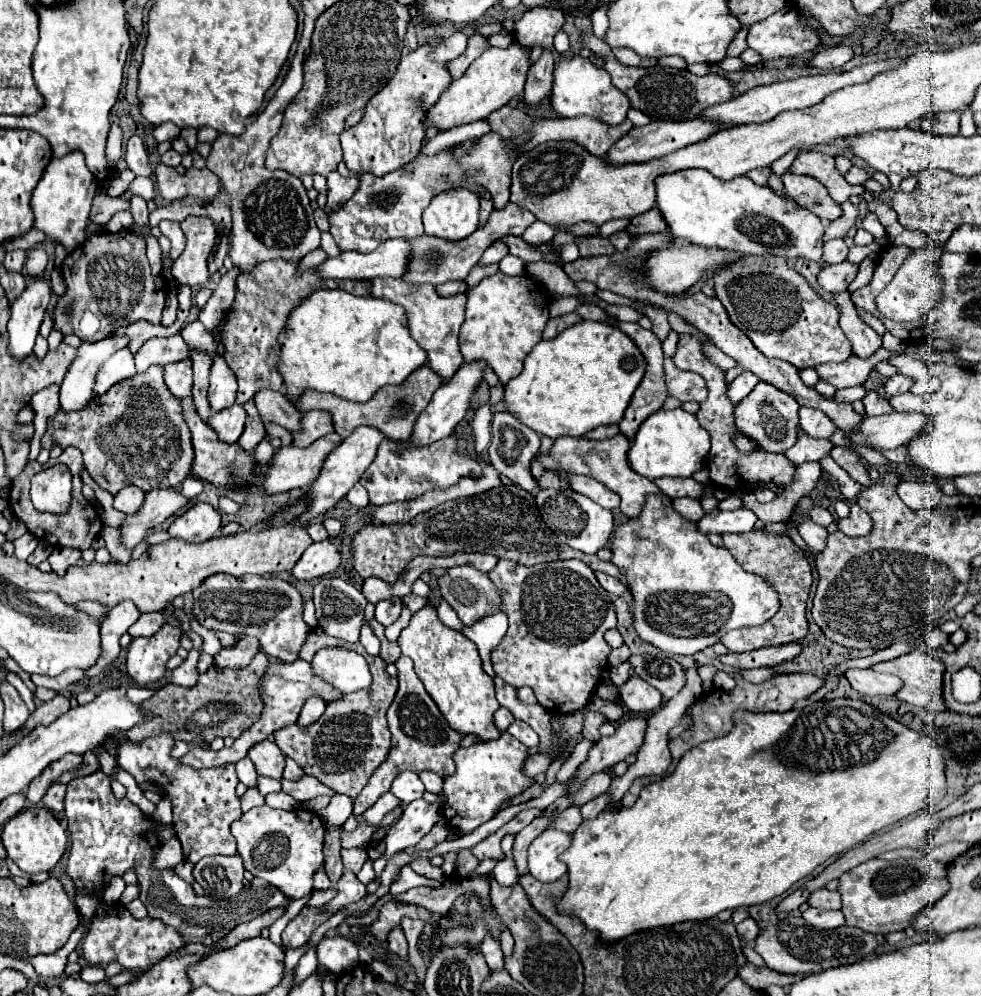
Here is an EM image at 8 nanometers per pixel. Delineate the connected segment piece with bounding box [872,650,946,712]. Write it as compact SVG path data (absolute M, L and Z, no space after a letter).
M912 650L894 660L874 664L872 668L874 668L874 672L888 672L888 674L902 678L904 686L896 694L896 698L900 698L908 704L932 710L932 712L946 710L946 704L942 698L944 664L936 658L932 658L930 654Z

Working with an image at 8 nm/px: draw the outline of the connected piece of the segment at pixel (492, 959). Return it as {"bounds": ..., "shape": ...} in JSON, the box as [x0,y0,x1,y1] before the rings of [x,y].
{"bounds":[480,934,504,970],"shape":[[[488,934],[488,938],[482,940],[480,950],[484,952],[484,958],[486,958],[490,968],[496,968],[496,970],[504,968],[504,954],[500,950],[500,942],[492,934]]]}

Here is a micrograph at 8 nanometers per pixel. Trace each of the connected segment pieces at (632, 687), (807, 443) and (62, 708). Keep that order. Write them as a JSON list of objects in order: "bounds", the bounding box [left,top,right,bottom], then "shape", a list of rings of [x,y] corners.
[{"bounds":[620,676,662,714],"shape":[[[630,676],[624,686],[620,686],[624,706],[634,714],[648,714],[662,706],[662,694],[650,686],[640,676]]]},{"bounds":[784,430,832,466],"shape":[[[800,430],[798,442],[784,456],[790,460],[790,464],[800,466],[804,462],[820,462],[830,450],[832,450],[832,442],[818,442],[816,438]]]},{"bounds":[20,694,70,732],"shape":[[[58,694],[54,700],[42,704],[40,708],[36,708],[36,710],[32,712],[32,716],[28,718],[28,722],[22,726],[20,732],[30,732],[30,730],[34,730],[38,724],[44,724],[44,726],[46,726],[46,724],[52,724],[52,720],[56,720],[56,716],[64,714],[68,708],[70,708],[68,696]]]}]

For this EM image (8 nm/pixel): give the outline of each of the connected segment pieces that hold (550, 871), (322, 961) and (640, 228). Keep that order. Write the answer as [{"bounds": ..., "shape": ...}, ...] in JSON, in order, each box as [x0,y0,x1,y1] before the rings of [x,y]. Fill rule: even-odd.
[{"bounds":[528,828,570,882],"shape":[[[548,828],[544,830],[530,846],[528,846],[528,872],[540,880],[540,882],[552,882],[552,880],[558,880],[562,874],[566,874],[566,864],[560,862],[560,854],[564,850],[570,848],[570,834],[566,832],[560,832],[560,830],[554,830],[554,828]]]},{"bounds":[318,936,360,976],"shape":[[[346,936],[324,938],[318,944],[318,964],[340,976],[360,964],[358,944]]]},{"bounds":[625,206,668,236],"shape":[[[658,206],[650,208],[648,212],[636,216],[630,220],[630,226],[625,230],[632,232],[634,236],[642,236],[642,234],[654,234],[654,232],[664,232],[668,228],[666,220],[662,218],[662,212],[658,210]]]}]

